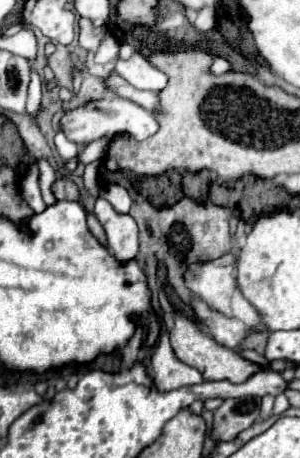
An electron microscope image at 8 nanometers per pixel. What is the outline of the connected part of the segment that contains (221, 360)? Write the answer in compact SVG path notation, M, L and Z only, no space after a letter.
M175 313L175 325L169 331L169 339L171 339L171 347L177 355L177 359L181 359L183 363L187 363L189 367L197 367L197 371L203 373L203 377L207 381L217 381L217 379L227 379L231 383L243 383L243 379L247 379L247 375L253 375L259 365L249 363L247 359L243 359L239 353L235 353L229 347L219 345L217 341L213 341L205 331L201 331L187 315L183 313Z

